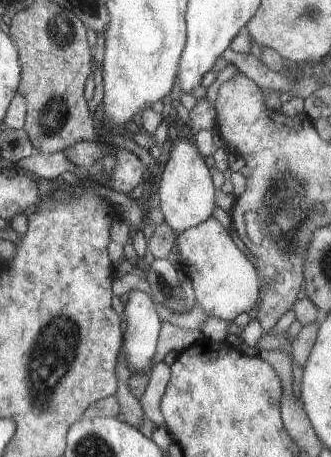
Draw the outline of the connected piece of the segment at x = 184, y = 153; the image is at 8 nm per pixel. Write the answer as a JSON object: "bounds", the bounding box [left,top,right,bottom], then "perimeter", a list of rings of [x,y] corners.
{"bounds":[159,138,215,233],"perimeter":[[[187,138],[175,139],[159,187],[159,206],[165,215],[165,222],[179,233],[207,221],[215,209],[215,193],[206,159],[200,155],[196,145],[189,143]]]}

